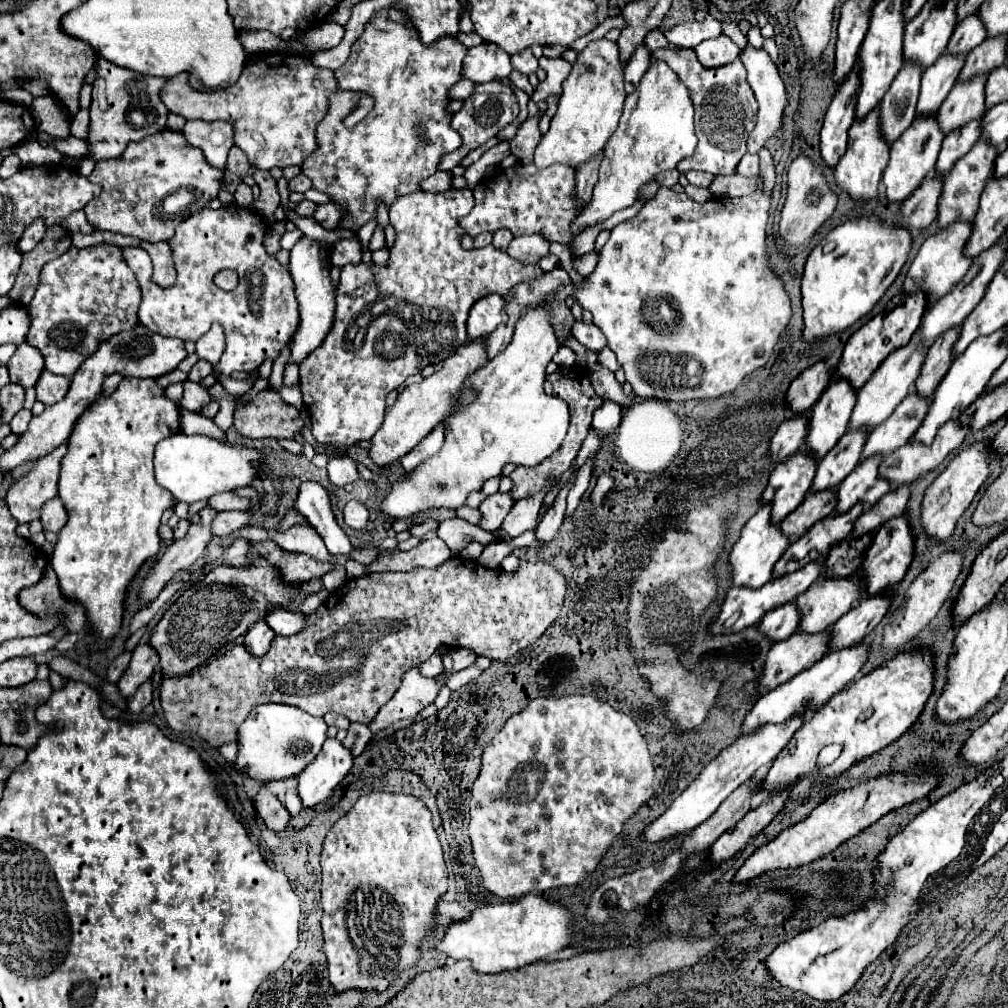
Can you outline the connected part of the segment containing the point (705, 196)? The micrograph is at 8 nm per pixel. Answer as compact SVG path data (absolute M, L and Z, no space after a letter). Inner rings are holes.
M687 185L687 187L685 187L685 193L687 193L693 201L697 201L697 203L705 203L705 201L709 201L709 199L713 197L707 189L697 189L697 187L693 187L693 185Z

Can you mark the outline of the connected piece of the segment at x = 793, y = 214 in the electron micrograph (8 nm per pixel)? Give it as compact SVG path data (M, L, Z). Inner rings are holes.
M797 157L787 171L787 199L781 211L779 235L791 247L799 247L813 237L813 233L833 215L837 205L837 195L829 189L823 173L807 157Z

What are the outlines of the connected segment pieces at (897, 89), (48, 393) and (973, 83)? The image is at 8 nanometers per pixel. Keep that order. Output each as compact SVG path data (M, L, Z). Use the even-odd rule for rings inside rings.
M905 63L893 79L889 91L879 105L881 137L891 145L915 119L915 103L919 95L919 79L923 69Z
M43 371L37 383L37 401L45 405L53 405L65 397L69 385L71 381L67 377L57 377L49 371Z
M973 77L967 83L957 83L947 95L937 113L939 127L945 135L967 125L973 119L981 119L985 113L985 81L987 77Z

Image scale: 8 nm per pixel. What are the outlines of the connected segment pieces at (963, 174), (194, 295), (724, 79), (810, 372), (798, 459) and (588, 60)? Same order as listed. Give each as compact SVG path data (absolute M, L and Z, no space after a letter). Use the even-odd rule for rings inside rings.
M979 139L973 145L973 149L955 163L951 173L947 173L947 177L943 179L943 191L939 197L939 215L937 215L939 229L945 229L955 221L971 221L975 217L975 213L979 209L979 197L985 189L989 175L993 173L995 153L997 151L989 143L985 143L985 139Z
M203 207L199 213L185 219L169 241L177 269L177 283L167 289L151 281L153 267L149 253L141 247L125 247L123 259L141 287L139 321L151 331L179 337L183 341L197 341L213 323L221 323L225 329L225 351L213 367L215 377L231 377L235 371L249 373L267 357L275 359L281 347L297 331L297 297L289 273L275 257L269 257L263 247L265 231L265 219L249 207ZM221 269L237 271L237 289L223 291L213 283L213 275Z
M655 49L651 51L651 63L665 61L687 85L691 101L695 105L695 133L699 145L691 157L679 161L677 169L683 171L705 171L713 175L731 175L745 155L745 143L757 121L757 101L745 79L745 67L741 61L721 65L717 69L705 69L699 65L693 49Z
M823 361L801 373L801 377L797 377L787 391L787 409L791 409L793 415L803 415L809 411L815 405L817 397L821 397L823 389L829 385L831 373L833 371L829 371Z
M805 451L791 455L775 467L761 495L763 505L771 505L771 523L779 525L805 499L815 477L815 461Z
M607 39L589 43L579 53L577 61L573 63L573 73L563 83L559 109L551 119L549 131L541 137L541 143L535 149L533 165L537 169L545 169L555 163L565 163L579 169L585 161L597 157L617 129L625 97L627 93L623 89L617 45Z

